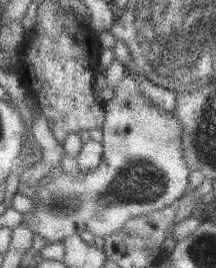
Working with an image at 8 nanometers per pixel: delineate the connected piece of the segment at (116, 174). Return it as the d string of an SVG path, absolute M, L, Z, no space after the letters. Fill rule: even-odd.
M125 65L124 71L124 79L113 89L113 98L103 103L105 118L101 130L104 153L101 164L90 172L80 170L76 178L71 178L59 163L50 171L49 183L33 187L37 196L37 201L34 202L35 211L23 214L23 222L29 225L34 234L43 236L47 244L61 243L64 238L80 235L83 231L104 238L105 235L117 232L125 222L174 204L189 192L191 172L181 155L180 120L176 119L173 112L161 110L148 103L148 98L142 93L138 83L144 76L135 67Z

